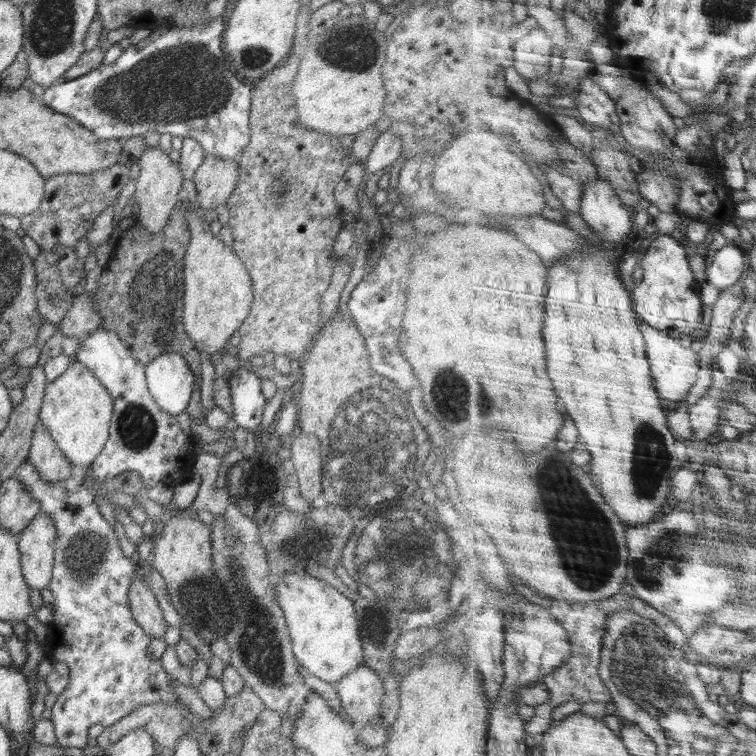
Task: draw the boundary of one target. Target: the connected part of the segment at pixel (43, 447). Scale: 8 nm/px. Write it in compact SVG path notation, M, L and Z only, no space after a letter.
M40 418L35 424L34 434L32 434L32 446L27 460L34 466L38 476L44 482L60 486L61 482L72 477L73 465L58 449L56 442L50 435L50 431L43 425Z

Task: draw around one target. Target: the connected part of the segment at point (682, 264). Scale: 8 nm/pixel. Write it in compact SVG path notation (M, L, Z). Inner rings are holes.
M670 235L659 236L649 242L649 251L641 258L645 270L642 282L633 290L634 310L647 325L657 327L661 333L694 338L693 346L698 347L708 331L702 324L704 301L703 283L697 279L686 248Z

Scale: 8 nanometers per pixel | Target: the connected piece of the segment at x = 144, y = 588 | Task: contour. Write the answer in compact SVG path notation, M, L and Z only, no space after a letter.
M142 570L132 578L128 597L133 617L144 632L151 638L164 637L168 623L162 615L162 609L160 609L157 599L146 583Z

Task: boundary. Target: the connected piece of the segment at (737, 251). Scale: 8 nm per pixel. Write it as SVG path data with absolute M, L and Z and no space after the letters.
M730 242L719 250L710 259L708 282L716 285L719 292L734 286L746 272L746 252L748 250L740 242Z

